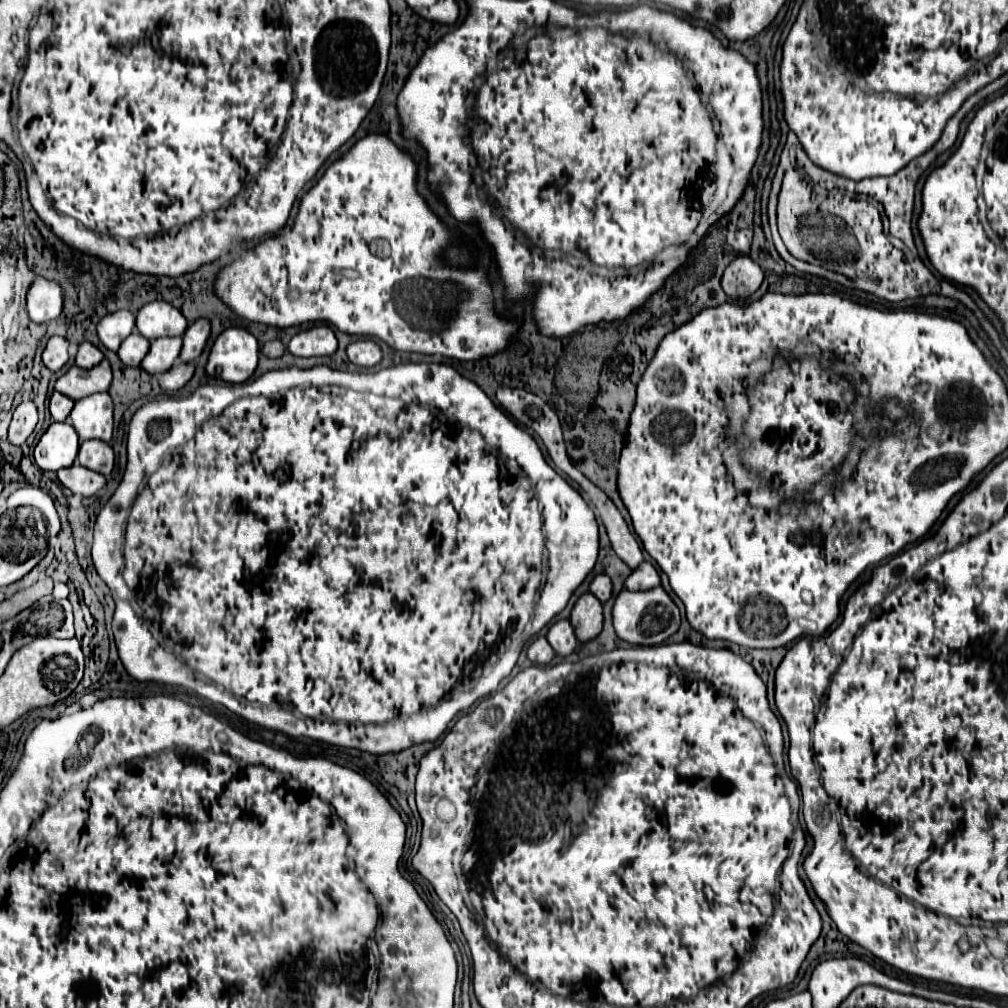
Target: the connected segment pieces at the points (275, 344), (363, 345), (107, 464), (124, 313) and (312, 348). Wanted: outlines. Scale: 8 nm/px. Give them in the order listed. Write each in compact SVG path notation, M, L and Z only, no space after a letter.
M273 340L273 342L267 342L267 344L261 348L261 352L263 352L267 358L279 358L279 356L283 356L285 346L283 346L279 340Z
M357 340L347 346L347 356L361 368L373 368L381 360L381 348L371 340Z
M85 440L79 448L77 460L81 466L95 470L103 476L109 476L113 472L113 448L107 442Z
M117 310L113 314L107 314L97 324L97 336L101 344L113 352L117 352L119 344L125 336L129 336L135 330L135 314L129 310Z
M325 324L313 326L309 330L303 330L291 338L287 344L287 352L293 356L301 358L311 358L311 356L331 356L337 350L337 338L333 330Z

